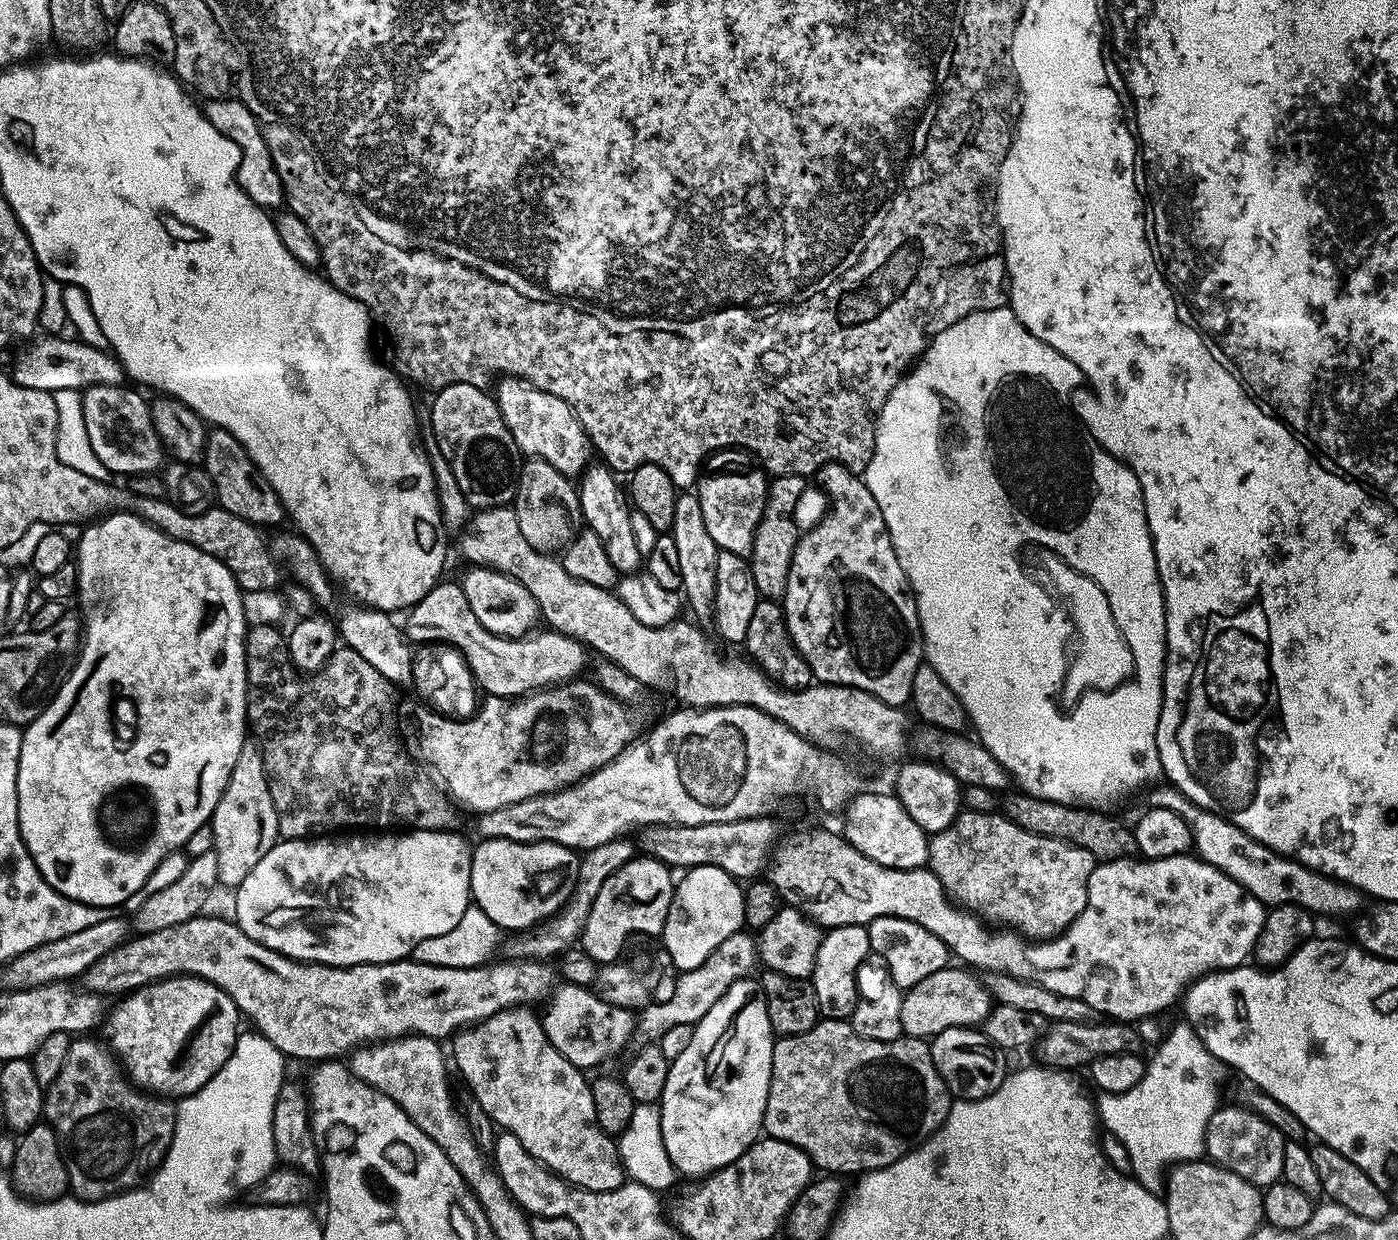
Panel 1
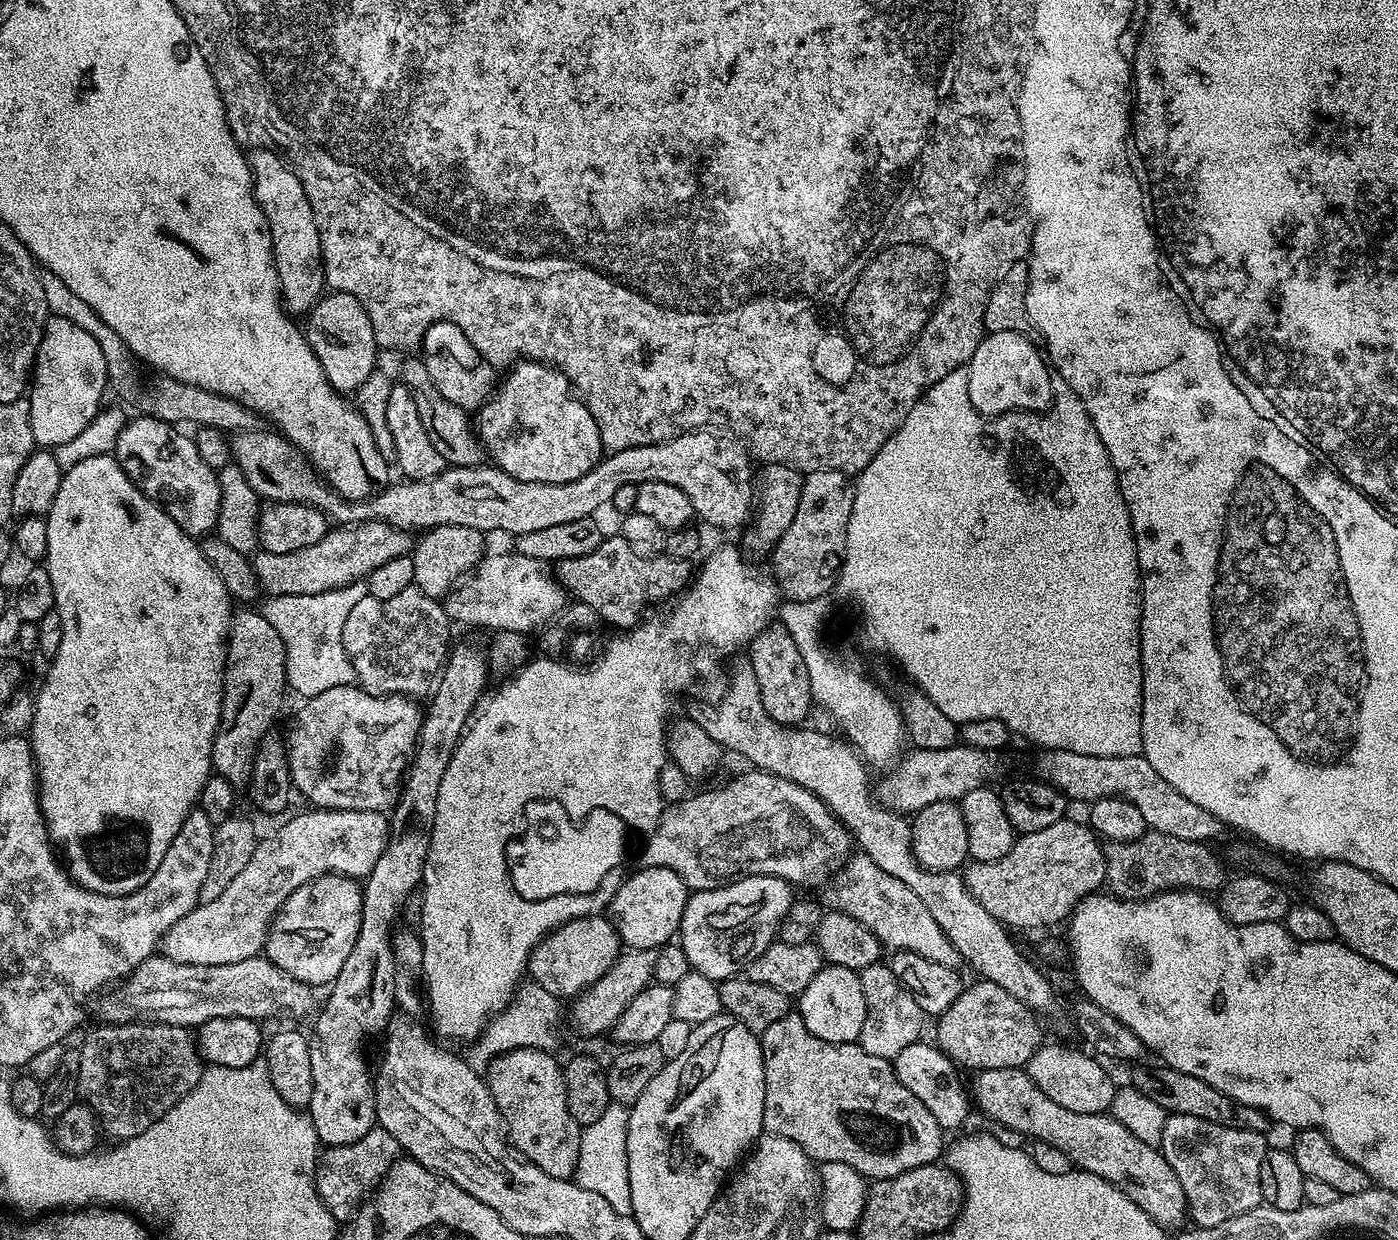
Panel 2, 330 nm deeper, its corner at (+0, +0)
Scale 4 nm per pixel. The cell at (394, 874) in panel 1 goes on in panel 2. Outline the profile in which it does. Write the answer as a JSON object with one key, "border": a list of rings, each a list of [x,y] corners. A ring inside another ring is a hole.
{"border":[[[335,874],[319,876],[318,879],[303,884],[301,888],[294,890],[294,894],[290,894],[286,898],[286,902],[272,920],[266,941],[267,959],[294,979],[301,980],[303,984],[331,985],[332,981],[336,979],[338,970],[342,970],[342,962],[346,962],[346,957],[354,948],[354,938],[358,938],[363,901],[364,894],[361,885],[355,879],[346,876]]]}

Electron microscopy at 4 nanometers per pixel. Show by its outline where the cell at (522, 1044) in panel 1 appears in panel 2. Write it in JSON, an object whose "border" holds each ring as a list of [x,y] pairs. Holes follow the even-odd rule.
{"border":[[[522,1048],[503,1053],[487,1065],[486,1083],[498,1106],[511,1145],[555,1181],[564,1182],[567,1176],[569,1179],[576,1171],[582,1125],[572,1117],[566,1106],[564,1069],[561,1061],[556,1061],[554,1057],[551,1051],[538,1048]]]}

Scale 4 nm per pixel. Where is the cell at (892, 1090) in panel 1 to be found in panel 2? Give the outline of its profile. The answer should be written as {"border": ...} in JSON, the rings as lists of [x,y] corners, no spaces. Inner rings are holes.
{"border":[[[789,1014],[778,1018],[778,1022],[766,1026],[766,1030],[759,1033],[759,1038],[764,1050],[764,1077],[766,1078],[766,1102],[764,1103],[765,1133],[781,1136],[782,1138],[790,1138],[807,1156],[812,1157],[813,1161],[820,1164],[825,1164],[826,1162],[846,1162],[846,1166],[858,1170],[861,1176],[872,1182],[889,1180],[906,1170],[914,1170],[918,1166],[934,1164],[941,1159],[942,1153],[945,1151],[945,1129],[942,1127],[938,1117],[930,1114],[930,1110],[926,1110],[926,1106],[922,1106],[922,1102],[918,1102],[918,1098],[914,1098],[914,1094],[910,1094],[910,1090],[906,1090],[906,1086],[902,1086],[902,1082],[896,1077],[893,1061],[886,1058],[878,1058],[874,1054],[866,1054],[866,1050],[862,1050],[859,1043],[831,1044],[830,1042],[822,1042],[822,1038],[814,1038],[814,1034],[810,1034],[806,1030],[804,1019],[798,1014]]]}

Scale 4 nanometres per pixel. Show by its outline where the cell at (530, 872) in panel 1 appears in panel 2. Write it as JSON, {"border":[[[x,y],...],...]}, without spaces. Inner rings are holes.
{"border":[[[593,914],[571,920],[544,937],[528,960],[527,971],[531,979],[559,998],[575,998],[602,979],[622,955],[622,941],[615,926],[611,919],[604,917],[603,920],[602,917]]]}

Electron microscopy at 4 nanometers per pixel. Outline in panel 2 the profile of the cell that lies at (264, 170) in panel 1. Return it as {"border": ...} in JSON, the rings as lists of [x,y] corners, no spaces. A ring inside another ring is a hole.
{"border":[[[253,148],[247,153],[248,169],[252,171],[252,193],[256,195],[258,206],[268,223],[272,239],[272,263],[276,265],[276,277],[280,283],[282,303],[289,313],[311,313],[316,307],[317,300],[326,292],[324,279],[324,259],[320,235],[316,225],[316,215],[310,206],[310,198],[306,198],[306,190],[302,190],[302,182],[294,174],[292,165],[280,155],[279,151],[271,148]]]}

